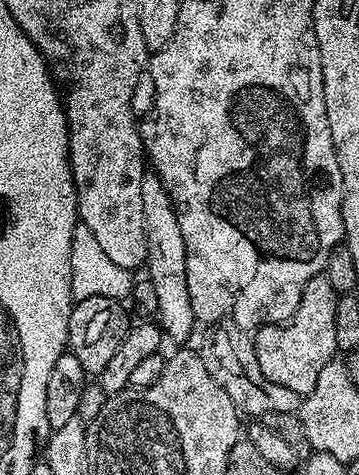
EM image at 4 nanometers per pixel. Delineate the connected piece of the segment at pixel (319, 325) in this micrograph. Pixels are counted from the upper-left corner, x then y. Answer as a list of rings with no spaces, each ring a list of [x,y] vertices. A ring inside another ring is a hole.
[[[325,274],[312,277],[308,285],[304,285],[304,293],[300,297],[300,305],[288,323],[269,323],[267,327],[257,328],[252,338],[256,349],[256,361],[260,361],[260,370],[268,381],[276,381],[276,385],[284,385],[284,389],[292,389],[292,393],[305,397],[316,389],[316,381],[324,365],[328,365],[336,357],[336,301],[339,292],[332,289],[332,281],[328,281]]]

